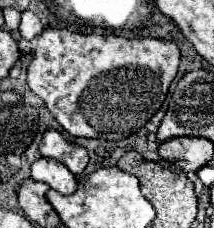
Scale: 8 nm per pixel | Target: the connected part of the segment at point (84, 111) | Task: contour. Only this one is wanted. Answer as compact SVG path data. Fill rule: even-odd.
M44 28L32 40L32 62L28 66L28 86L40 96L48 112L74 138L122 140L146 126L166 100L168 88L178 74L180 50L174 42L160 38L122 38L114 34L80 34L70 30Z

